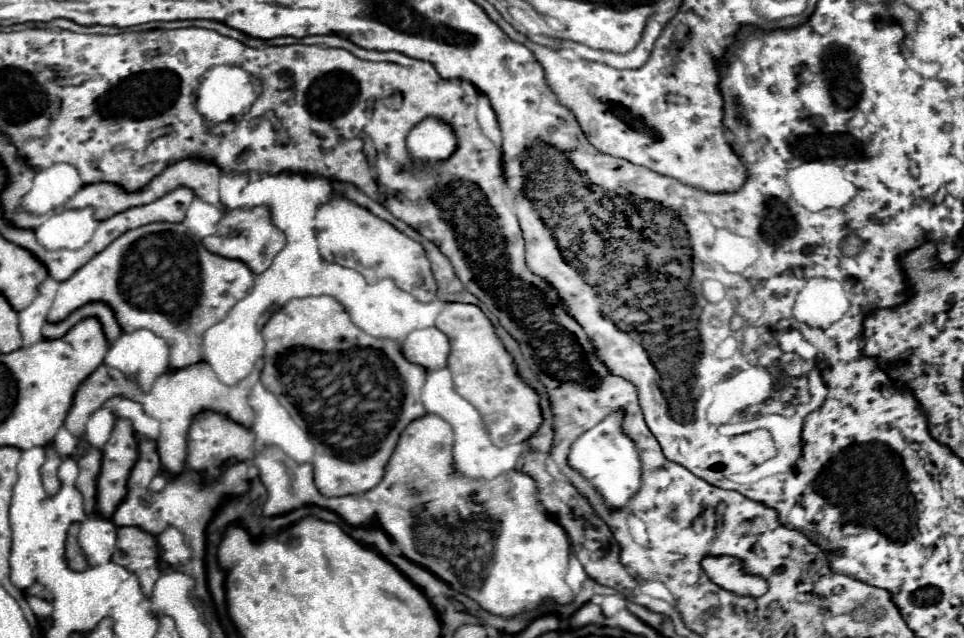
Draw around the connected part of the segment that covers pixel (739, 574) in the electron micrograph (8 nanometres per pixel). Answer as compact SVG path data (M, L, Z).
M709 556L701 562L707 576L721 588L739 596L761 596L767 592L767 582L761 576L749 576L743 572L743 564L731 556Z

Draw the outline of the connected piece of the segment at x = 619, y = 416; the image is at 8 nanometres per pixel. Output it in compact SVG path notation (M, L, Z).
M623 410L611 412L597 426L593 426L583 436L579 436L573 442L571 454L569 454L569 464L575 470L579 470L597 488L597 492L605 498L609 508L627 506L629 498L641 486L639 452L635 448L635 442L623 432L623 418L625 418Z

